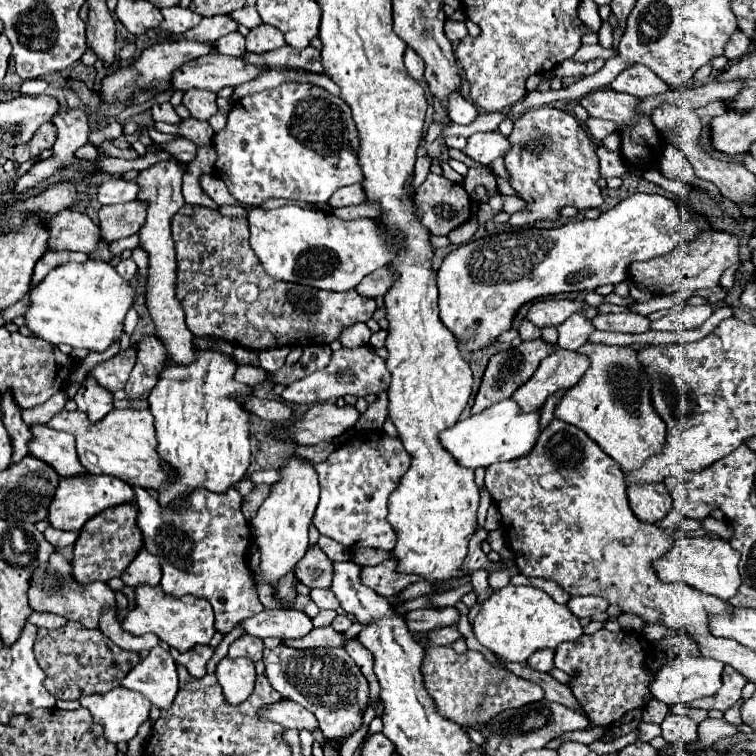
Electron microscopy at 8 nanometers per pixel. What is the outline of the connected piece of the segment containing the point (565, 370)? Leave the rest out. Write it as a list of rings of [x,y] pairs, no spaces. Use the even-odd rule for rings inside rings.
[[[558,348],[540,362],[534,376],[514,392],[514,398],[526,412],[540,410],[550,394],[572,388],[586,368],[588,358],[584,354]]]

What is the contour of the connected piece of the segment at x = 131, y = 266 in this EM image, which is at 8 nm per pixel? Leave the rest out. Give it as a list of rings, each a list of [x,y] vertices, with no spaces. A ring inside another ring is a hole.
[[[128,258],[128,260],[120,260],[114,268],[116,268],[116,272],[118,272],[122,278],[126,278],[126,280],[132,280],[134,274],[136,274],[136,264],[134,264],[132,258]]]

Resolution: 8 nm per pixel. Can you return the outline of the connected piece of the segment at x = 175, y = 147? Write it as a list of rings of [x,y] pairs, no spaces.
[[[176,138],[176,140],[172,140],[172,142],[158,144],[158,148],[166,150],[168,154],[172,154],[176,160],[180,160],[180,162],[184,162],[184,164],[192,162],[194,156],[196,156],[196,146],[194,146],[192,142],[184,142],[184,140],[180,140],[180,138]]]

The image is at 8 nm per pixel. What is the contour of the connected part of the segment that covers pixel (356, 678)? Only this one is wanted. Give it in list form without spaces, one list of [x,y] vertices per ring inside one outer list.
[[[276,646],[274,650],[264,650],[262,658],[266,666],[266,678],[278,690],[286,700],[294,700],[302,704],[306,710],[310,710],[320,724],[320,730],[326,738],[340,738],[340,736],[350,736],[362,726],[362,716],[360,710],[364,704],[368,704],[368,680],[362,676],[360,668],[356,662],[348,656],[344,648],[306,648],[306,650],[296,650],[290,646]]]

